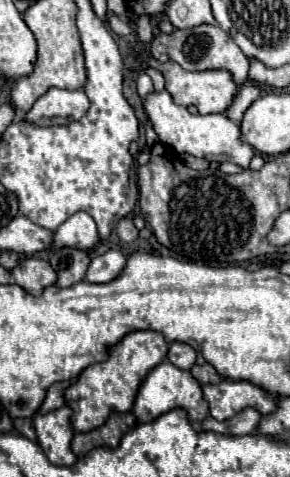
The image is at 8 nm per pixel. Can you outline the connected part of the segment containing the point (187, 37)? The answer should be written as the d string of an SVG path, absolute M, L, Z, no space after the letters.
M198 25L198 27L192 27L192 29L184 29L184 31L176 29L172 35L164 35L164 33L154 35L154 39L150 43L150 53L160 63L176 61L178 65L182 65L188 71L226 69L226 71L232 73L234 81L240 85L240 83L248 81L250 61L232 39L224 41L224 37L230 37L230 35L226 35L226 31L222 31L218 25Z

